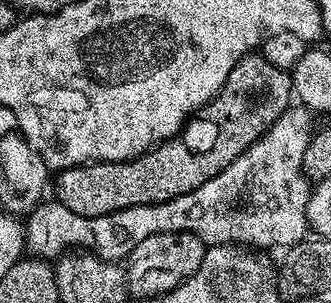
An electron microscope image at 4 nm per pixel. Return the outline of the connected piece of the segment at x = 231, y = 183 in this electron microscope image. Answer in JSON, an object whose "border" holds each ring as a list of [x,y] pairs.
{"border":[[[288,106],[252,146],[238,151],[224,170],[216,169],[193,192],[185,192],[168,202],[134,206],[101,216],[77,216],[77,212],[69,212],[69,208],[60,202],[40,201],[25,218],[23,241],[26,253],[55,260],[76,250],[119,264],[131,255],[141,240],[161,232],[182,230],[196,234],[208,246],[238,244],[263,252],[270,246],[296,246],[309,234],[307,205],[313,186],[303,171],[303,161],[313,133],[311,118],[312,111],[306,106]]]}

